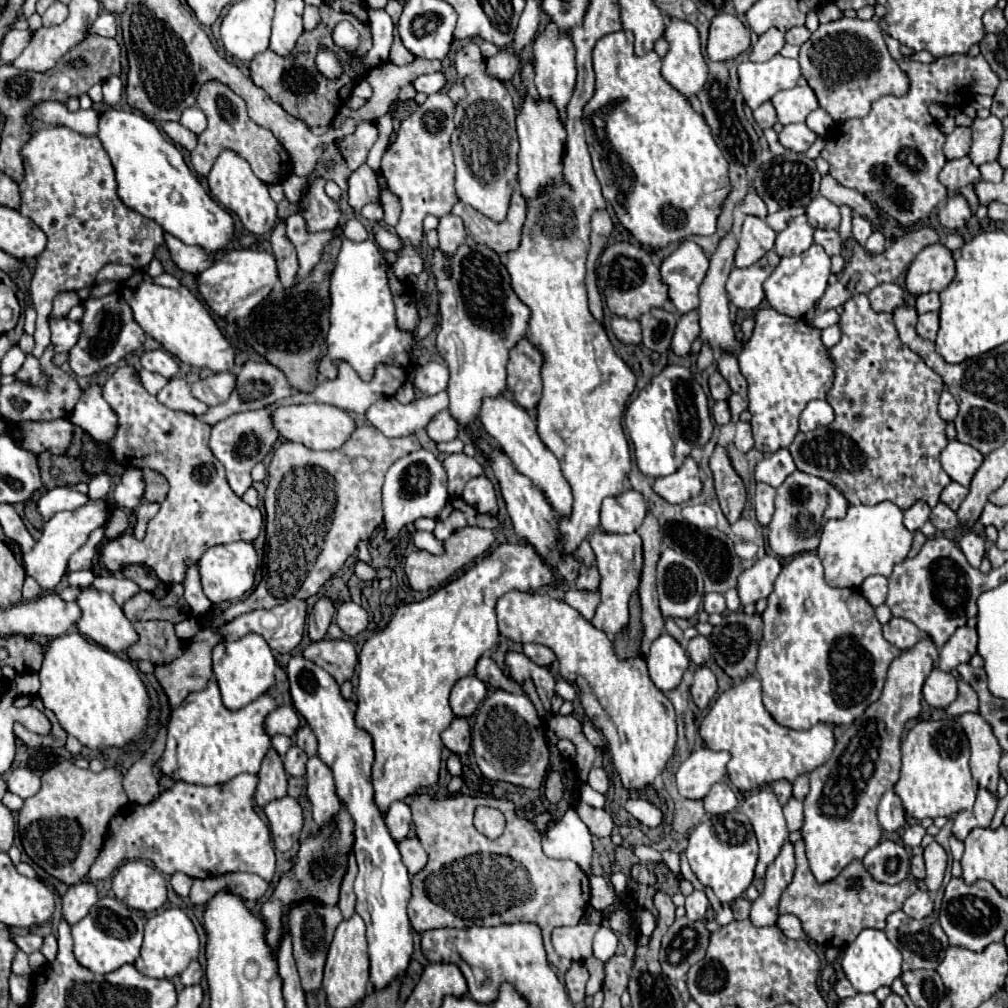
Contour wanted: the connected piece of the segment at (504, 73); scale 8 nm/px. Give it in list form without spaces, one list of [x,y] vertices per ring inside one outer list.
[[[513,45],[499,51],[495,57],[489,57],[485,61],[485,67],[487,67],[487,75],[491,75],[493,79],[509,81],[519,69],[519,59],[517,55],[513,55]]]

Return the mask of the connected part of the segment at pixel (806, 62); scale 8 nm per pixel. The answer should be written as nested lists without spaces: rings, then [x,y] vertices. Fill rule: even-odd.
[[[847,19],[819,25],[815,33],[801,45],[801,75],[819,99],[819,105],[835,123],[863,117],[871,111],[871,103],[883,95],[907,95],[909,79],[887,51],[883,31],[875,21]]]

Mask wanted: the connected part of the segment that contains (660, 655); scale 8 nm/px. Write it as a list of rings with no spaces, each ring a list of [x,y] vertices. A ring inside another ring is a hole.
[[[667,633],[657,637],[651,643],[651,653],[647,657],[647,669],[653,685],[667,693],[673,691],[683,677],[683,671],[689,665],[687,651]]]

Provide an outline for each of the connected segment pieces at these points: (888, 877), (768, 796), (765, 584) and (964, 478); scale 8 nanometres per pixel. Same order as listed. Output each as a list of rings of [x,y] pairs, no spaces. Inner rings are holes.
[[[881,841],[863,857],[863,867],[879,883],[895,885],[909,875],[909,855],[895,841]]]
[[[765,785],[745,799],[745,803],[741,805],[741,811],[749,817],[753,831],[757,835],[759,861],[755,867],[755,877],[763,877],[767,867],[779,855],[789,835],[783,819],[783,809],[775,793],[769,789],[769,785]]]
[[[765,555],[763,559],[755,561],[753,567],[741,573],[739,577],[739,597],[743,605],[757,603],[763,597],[769,597],[773,591],[773,583],[779,577],[781,563],[773,555]]]
[[[957,439],[949,441],[947,447],[941,451],[941,465],[945,473],[951,477],[951,481],[963,487],[969,487],[981,463],[983,463],[983,455],[977,449],[973,449],[971,445],[959,443]]]

